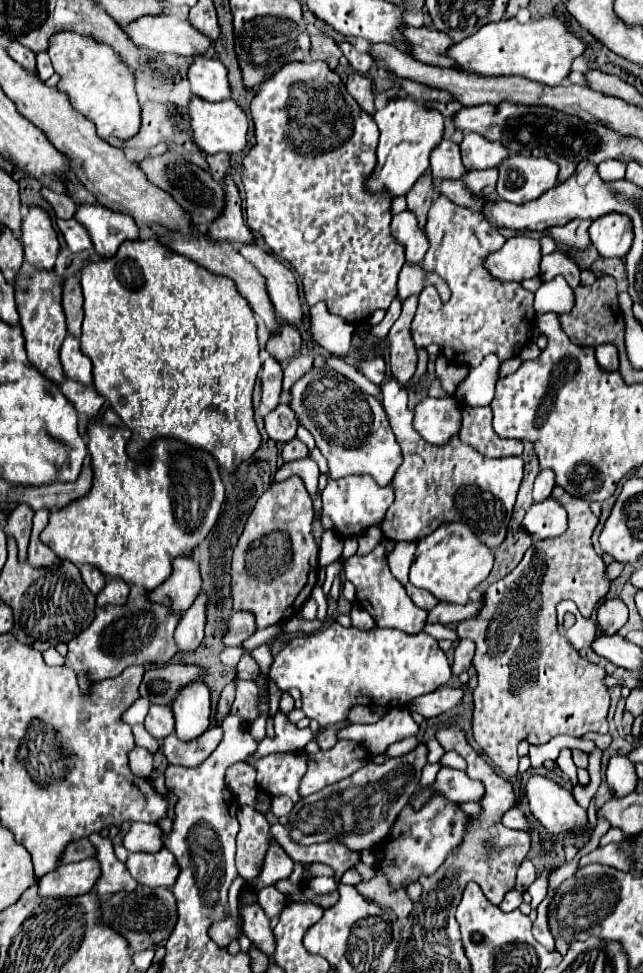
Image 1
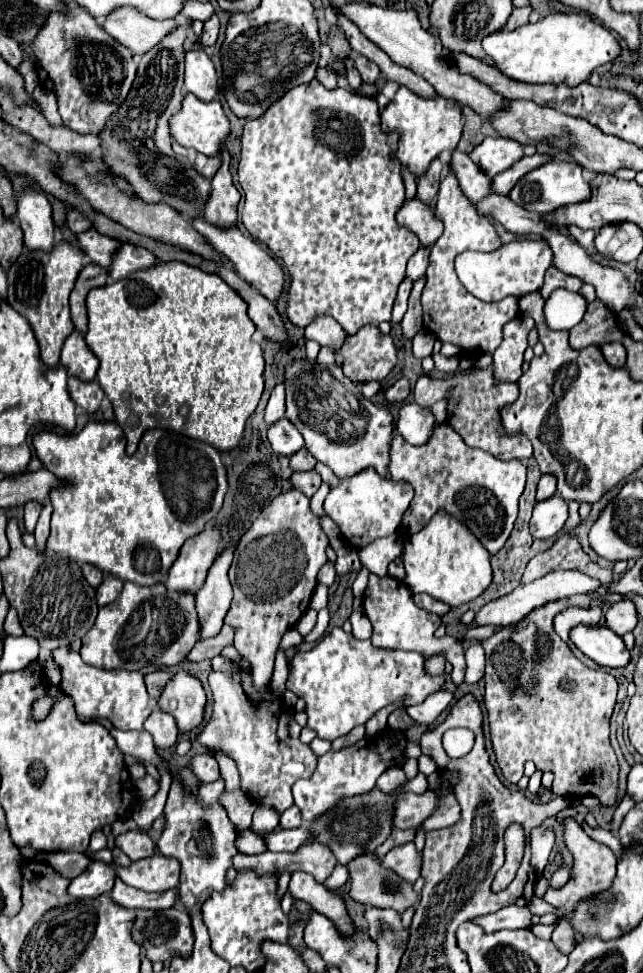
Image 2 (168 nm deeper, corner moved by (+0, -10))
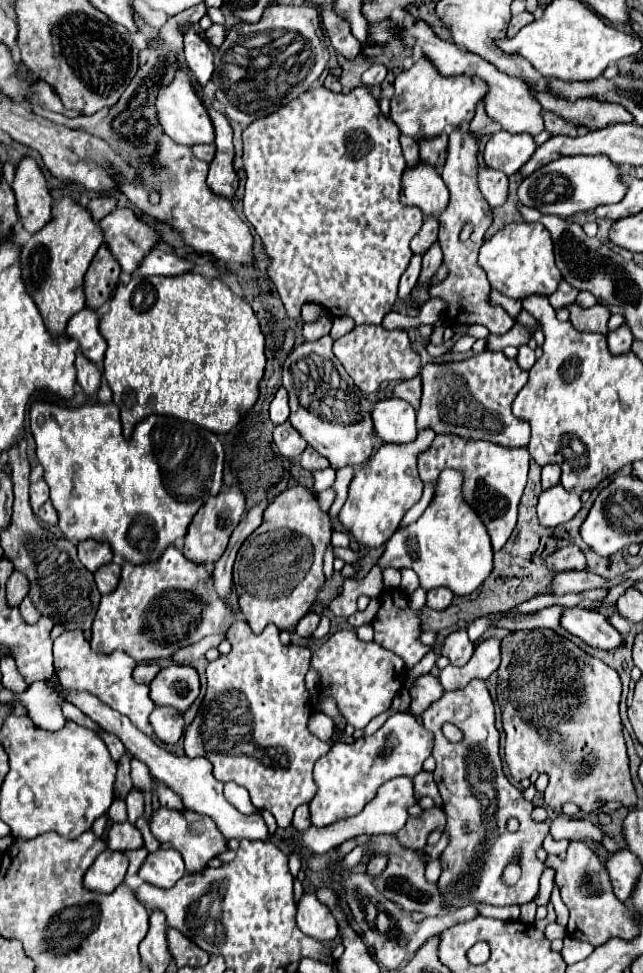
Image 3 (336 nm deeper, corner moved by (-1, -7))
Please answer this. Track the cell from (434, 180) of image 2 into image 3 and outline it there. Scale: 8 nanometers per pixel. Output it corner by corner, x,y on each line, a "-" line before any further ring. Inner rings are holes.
441,133
439,137
431,141
423,139
419,141
419,147
421,147
421,161
441,171
441,167
445,165
445,157
447,157
447,133

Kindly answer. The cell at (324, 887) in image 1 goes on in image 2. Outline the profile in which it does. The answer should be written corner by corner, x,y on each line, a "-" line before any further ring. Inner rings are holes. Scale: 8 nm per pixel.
338,864
336,868
334,868
334,872
330,874
330,878
324,882
324,886
328,888
328,890
338,890
338,888
342,888
346,882
348,882
348,868
344,866
344,864

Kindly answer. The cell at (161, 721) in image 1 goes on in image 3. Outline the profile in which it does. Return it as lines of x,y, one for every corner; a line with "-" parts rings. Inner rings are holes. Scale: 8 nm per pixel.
155,707
149,717
155,735
165,745
175,745
183,735
183,717
173,707

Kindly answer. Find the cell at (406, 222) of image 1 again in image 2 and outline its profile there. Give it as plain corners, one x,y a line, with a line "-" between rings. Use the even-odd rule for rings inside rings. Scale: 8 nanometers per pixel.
418,198
406,200
402,204
402,208
396,214
398,224
410,228
422,242
422,246
430,246
438,240
438,236
442,234
442,222
440,218
436,218
434,208
430,204
424,204

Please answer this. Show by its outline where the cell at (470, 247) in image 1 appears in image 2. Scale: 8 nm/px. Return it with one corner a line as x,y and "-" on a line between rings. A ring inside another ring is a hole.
448,172
440,184
438,200
436,200
436,216
444,222
444,234
436,240
430,252
430,266
426,270
426,288
422,292
422,308
424,308
424,326
434,332
442,342
456,344
470,356
482,352
494,352
502,342
502,328
508,320
518,314
518,298
502,298
498,302
482,302
472,296
456,276
454,258
466,250
494,250
502,242
496,236
494,224
488,216
482,216
476,206
462,194
458,178
454,172

